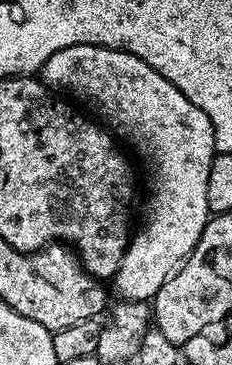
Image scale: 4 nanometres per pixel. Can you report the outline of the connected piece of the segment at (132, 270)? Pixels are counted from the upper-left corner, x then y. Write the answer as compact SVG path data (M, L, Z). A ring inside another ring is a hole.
M75 44L51 55L42 64L39 77L50 90L62 95L70 94L65 96L74 103L82 102L86 106L84 109L94 119L104 123L122 143L129 142L130 148L145 165L145 174L149 177L149 215L145 218L145 227L130 237L129 246L119 264L119 272L112 278L111 286L121 293L118 295L126 302L149 302L157 295L159 288L163 288L169 275L176 274L209 223L207 172L211 172L215 153L211 120L207 120L207 112L195 108L195 104L191 104L191 100L187 100L187 96L183 96L175 84L159 76L151 64L131 52L112 50L106 46Z

